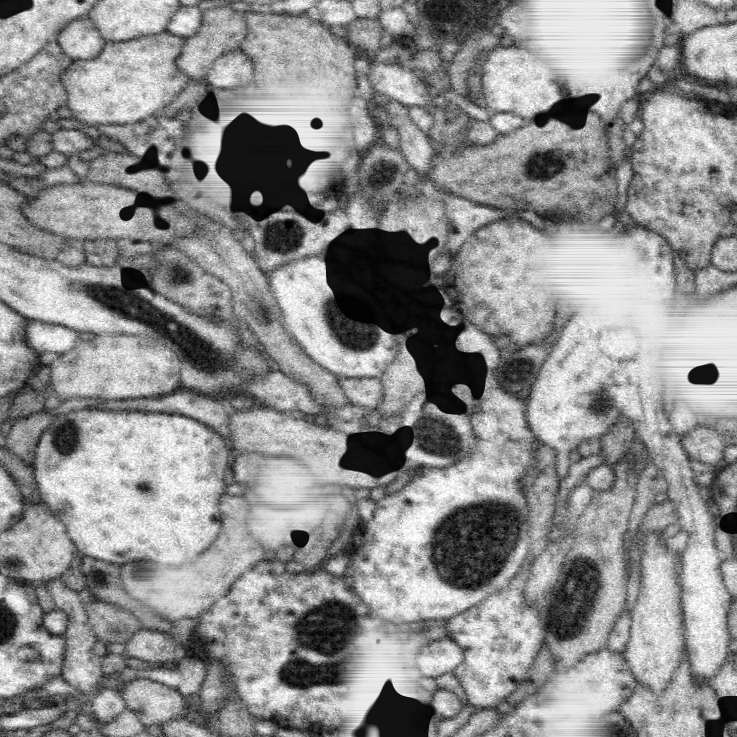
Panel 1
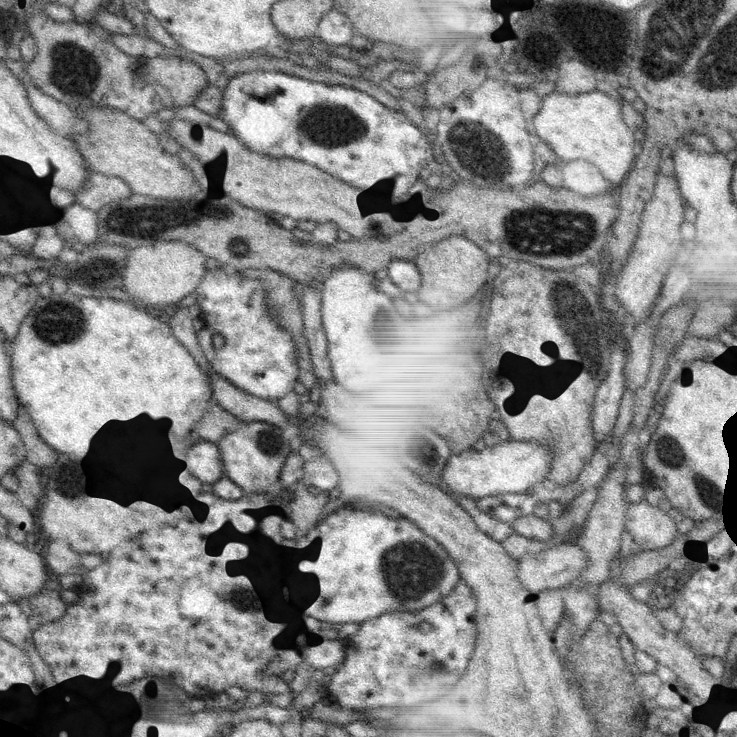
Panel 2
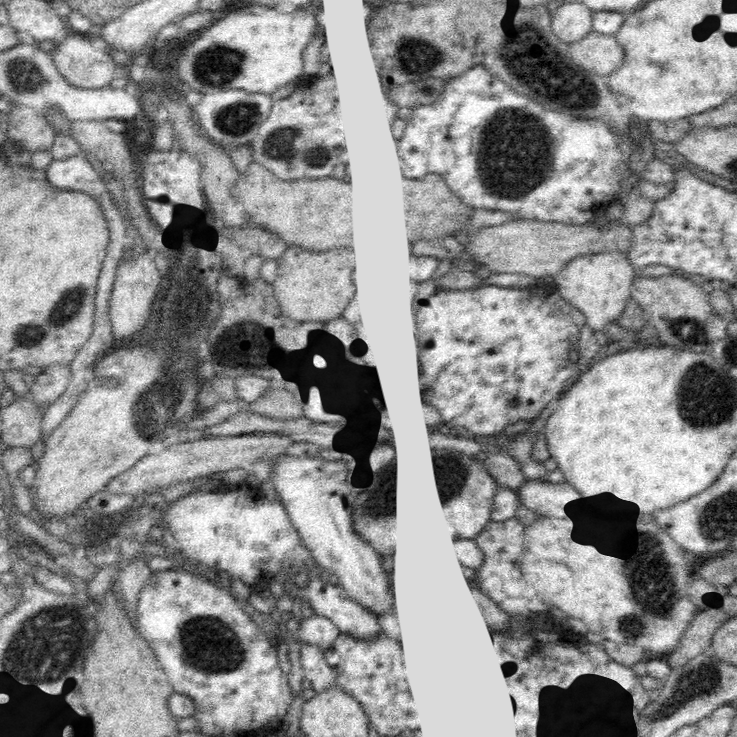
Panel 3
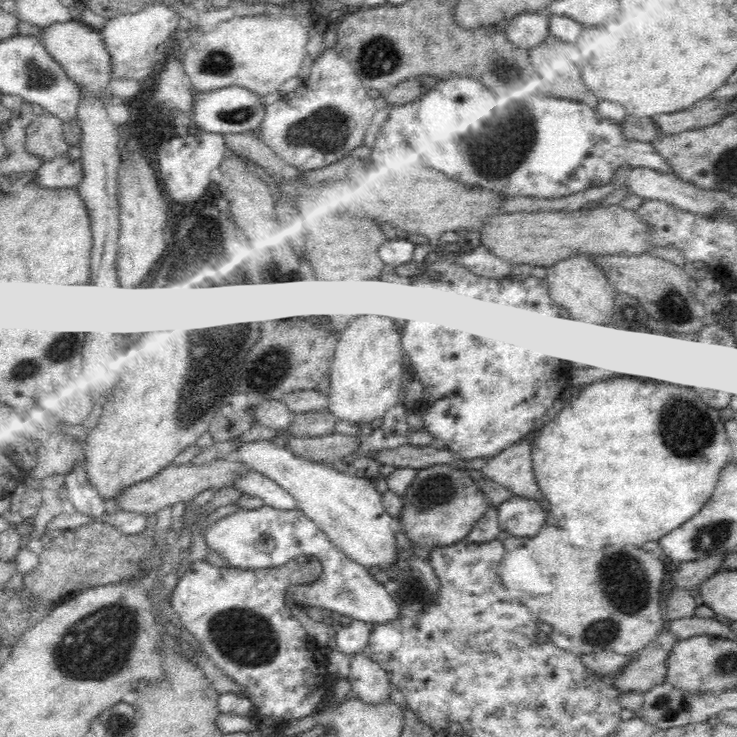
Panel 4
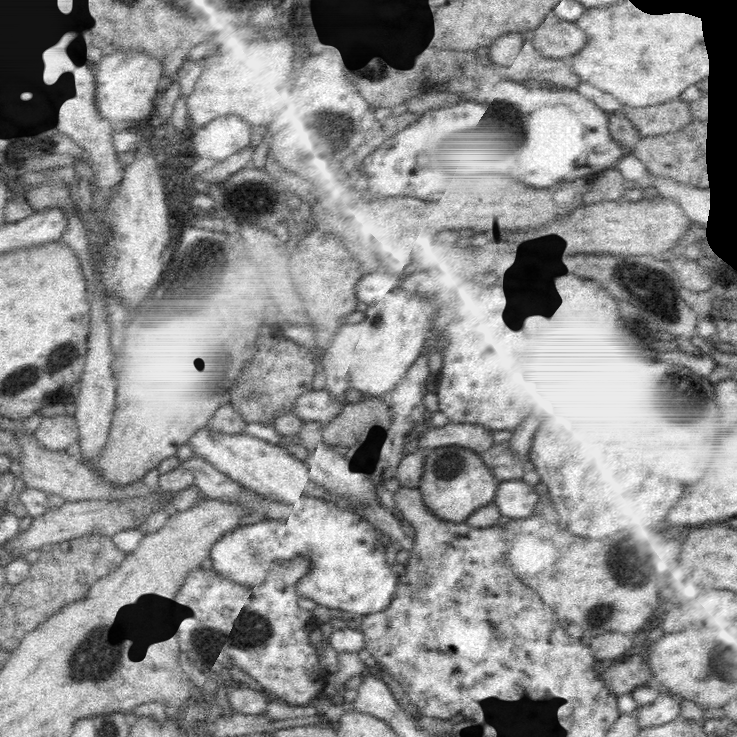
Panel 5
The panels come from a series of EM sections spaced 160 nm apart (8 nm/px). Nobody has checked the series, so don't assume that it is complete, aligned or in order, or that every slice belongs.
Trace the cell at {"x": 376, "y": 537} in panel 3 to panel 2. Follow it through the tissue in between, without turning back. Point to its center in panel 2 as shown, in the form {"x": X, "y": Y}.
{"x": 252, "y": 455}

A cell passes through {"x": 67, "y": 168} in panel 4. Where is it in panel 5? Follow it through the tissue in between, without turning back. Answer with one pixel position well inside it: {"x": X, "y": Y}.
{"x": 48, "y": 226}

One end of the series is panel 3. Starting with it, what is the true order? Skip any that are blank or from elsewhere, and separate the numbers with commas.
3, 4, 5, 2, 1

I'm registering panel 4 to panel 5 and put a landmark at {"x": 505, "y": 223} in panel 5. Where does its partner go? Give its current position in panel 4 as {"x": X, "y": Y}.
{"x": 512, "y": 226}

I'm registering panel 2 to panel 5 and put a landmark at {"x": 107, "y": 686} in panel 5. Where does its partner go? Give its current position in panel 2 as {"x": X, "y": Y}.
{"x": 516, "y": 734}

